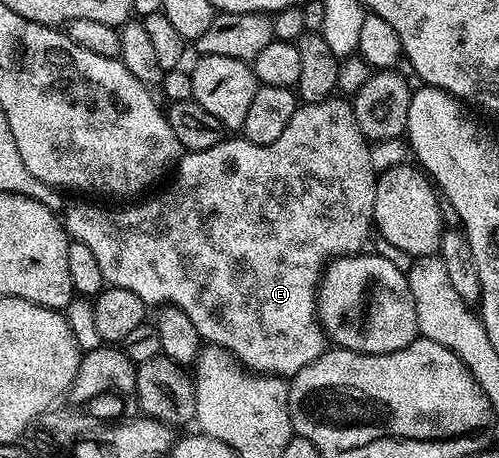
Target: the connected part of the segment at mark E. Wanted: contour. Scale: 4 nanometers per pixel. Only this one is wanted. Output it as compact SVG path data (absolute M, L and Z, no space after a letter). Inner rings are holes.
M338 98L321 99L319 103L302 103L292 113L288 129L284 129L284 133L280 133L280 137L276 137L272 145L256 145L245 137L227 137L221 143L212 145L212 149L186 151L176 164L178 176L175 177L174 184L163 195L158 195L147 203L122 205L119 206L122 207L119 211L93 207L90 203L82 203L79 207L71 206L64 215L64 226L69 238L92 249L92 254L100 264L100 273L104 273L109 286L132 289L132 293L136 293L136 297L140 297L148 305L170 304L184 309L192 325L196 325L203 341L230 351L245 368L253 372L293 377L297 371L316 361L316 357L320 357L328 349L326 332L323 331L316 314L316 290L323 269L329 261L337 257L359 254L365 248L362 246L365 245L370 231L372 235L374 227L378 175L372 165L371 144L356 121L353 102L346 100L345 103Z

